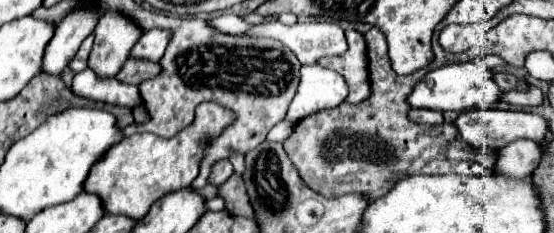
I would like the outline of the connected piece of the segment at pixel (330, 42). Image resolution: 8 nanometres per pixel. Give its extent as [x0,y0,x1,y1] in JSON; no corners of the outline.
[246,20,348,64]

